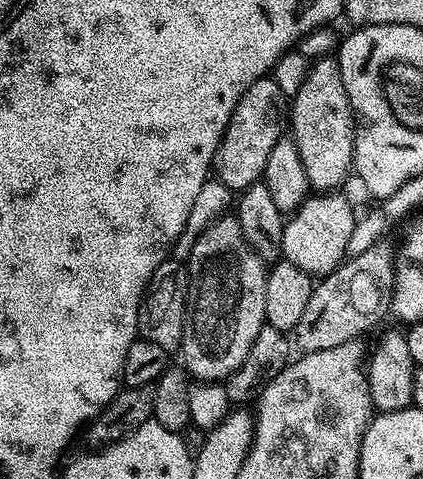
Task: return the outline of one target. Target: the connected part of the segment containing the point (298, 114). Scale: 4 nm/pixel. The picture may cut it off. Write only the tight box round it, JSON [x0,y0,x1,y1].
[290,56,356,191]

